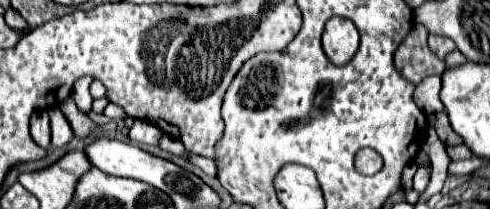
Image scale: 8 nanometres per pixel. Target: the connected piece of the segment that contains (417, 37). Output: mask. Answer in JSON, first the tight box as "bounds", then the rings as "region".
{"bounds":[394,23,446,85],"region":[[[416,23],[394,55],[396,71],[414,85],[418,85],[420,79],[424,79],[426,75],[442,75],[446,69],[444,61],[440,61],[428,49],[426,37],[428,37],[428,31]]]}

